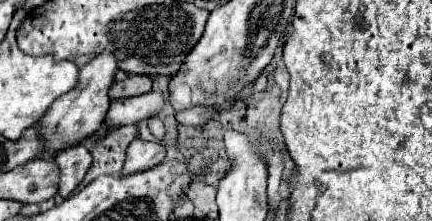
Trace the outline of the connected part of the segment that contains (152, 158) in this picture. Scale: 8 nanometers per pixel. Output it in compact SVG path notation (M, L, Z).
M136 138L128 146L126 164L122 168L122 174L132 174L132 172L140 172L144 168L152 168L152 166L160 164L164 160L164 156L166 156L164 142L148 142L148 140Z

